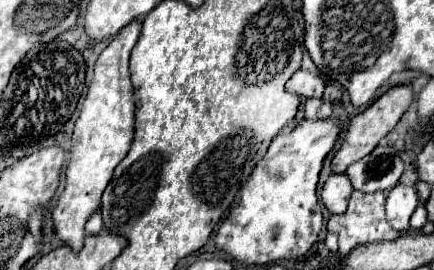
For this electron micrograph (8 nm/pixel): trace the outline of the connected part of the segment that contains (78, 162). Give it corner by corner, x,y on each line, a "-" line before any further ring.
131,22
115,34
109,46
101,52
95,64
93,82
87,88
87,96
83,102
83,110
73,130
73,146
71,160
65,170
65,190
53,208
53,222
59,240
63,240
73,250
83,246
85,238
85,222
93,214
93,210
101,204
101,194
111,180
115,166
129,152
135,134
135,98
133,84
129,78
129,56
133,46
141,36
141,22

